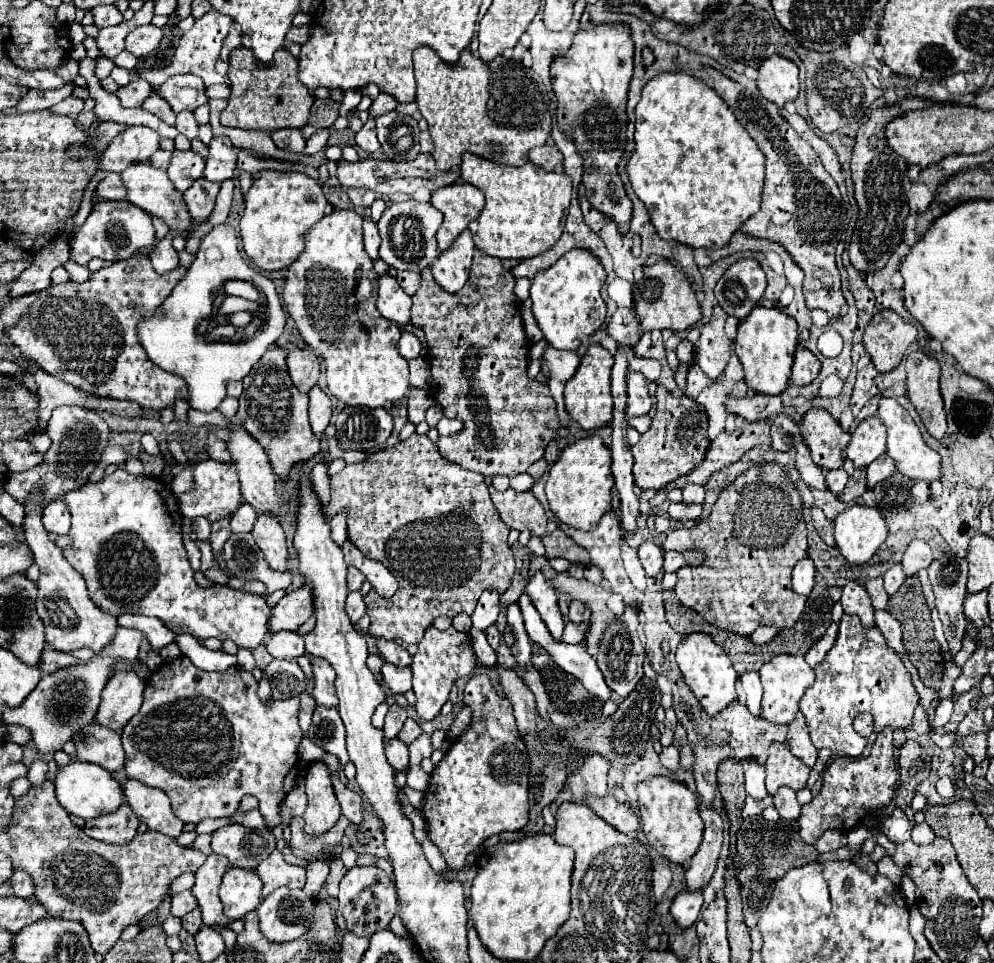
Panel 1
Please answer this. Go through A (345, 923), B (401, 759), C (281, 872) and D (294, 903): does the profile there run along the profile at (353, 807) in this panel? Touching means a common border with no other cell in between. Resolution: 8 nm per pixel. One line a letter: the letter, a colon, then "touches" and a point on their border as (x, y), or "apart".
A: apart
B: apart
C: apart
D: apart

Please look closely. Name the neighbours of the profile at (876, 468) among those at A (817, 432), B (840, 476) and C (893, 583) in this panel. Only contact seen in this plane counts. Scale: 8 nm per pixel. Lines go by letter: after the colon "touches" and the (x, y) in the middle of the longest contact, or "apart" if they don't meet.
A: apart
B: apart
C: apart

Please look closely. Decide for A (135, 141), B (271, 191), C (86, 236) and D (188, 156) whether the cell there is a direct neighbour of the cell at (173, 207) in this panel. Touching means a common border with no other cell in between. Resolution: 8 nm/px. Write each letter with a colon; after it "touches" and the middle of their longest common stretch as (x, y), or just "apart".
A: touches (132, 162)
B: apart
C: touches (138, 206)
D: touches (173, 183)

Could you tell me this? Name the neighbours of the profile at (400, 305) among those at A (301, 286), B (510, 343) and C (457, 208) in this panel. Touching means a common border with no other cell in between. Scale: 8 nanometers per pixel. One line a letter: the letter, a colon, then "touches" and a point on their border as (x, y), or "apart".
A: touches (379, 311)
B: touches (410, 308)
C: apart

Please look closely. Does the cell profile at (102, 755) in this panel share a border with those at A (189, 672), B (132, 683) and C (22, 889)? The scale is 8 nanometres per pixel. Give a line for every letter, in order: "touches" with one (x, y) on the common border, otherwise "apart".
A: touches (123, 750)
B: touches (107, 726)
C: apart

